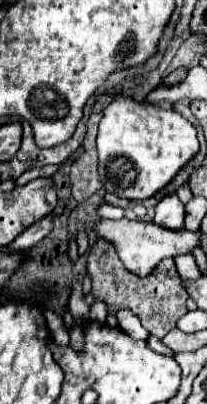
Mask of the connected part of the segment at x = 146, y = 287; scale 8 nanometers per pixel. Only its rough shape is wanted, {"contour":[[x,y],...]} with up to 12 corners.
{"contour":[[112,243],[88,253],[92,293],[136,313],[154,337],[186,315],[174,259],[146,277]]}

